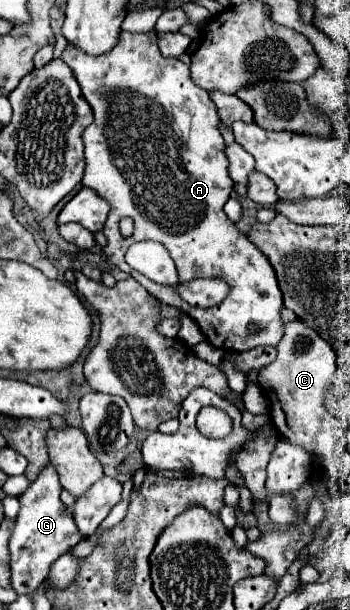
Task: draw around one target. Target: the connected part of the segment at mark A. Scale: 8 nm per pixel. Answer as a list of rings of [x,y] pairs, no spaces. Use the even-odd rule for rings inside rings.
[[[120,31],[120,43],[116,43],[116,49],[110,49],[100,57],[88,57],[86,53],[80,53],[76,45],[68,45],[62,53],[62,61],[74,71],[82,95],[94,111],[92,125],[88,125],[82,133],[86,155],[82,185],[94,189],[102,199],[110,203],[110,215],[102,229],[108,239],[108,243],[102,247],[102,255],[108,259],[108,263],[132,275],[160,301],[174,305],[190,315],[198,323],[204,337],[218,349],[242,353],[260,345],[278,345],[278,341],[284,337],[284,321],[280,317],[284,303],[276,273],[268,257],[264,257],[264,253],[260,253],[260,249],[256,249],[256,245],[252,245],[252,241],[248,241],[248,237],[224,213],[224,203],[230,199],[234,181],[228,177],[228,157],[224,153],[224,139],[218,131],[220,121],[216,121],[216,105],[208,97],[208,91],[200,89],[190,79],[190,67],[180,59],[162,57],[158,51],[156,33],[152,31]],[[120,217],[134,219],[134,235],[128,239],[124,239],[118,231]],[[146,239],[160,241],[168,249],[176,263],[180,283],[204,275],[222,275],[230,285],[228,297],[216,307],[196,309],[188,305],[174,287],[156,285],[148,277],[142,277],[124,261],[124,253],[132,243]],[[250,327],[256,327],[258,331],[252,333]]]

